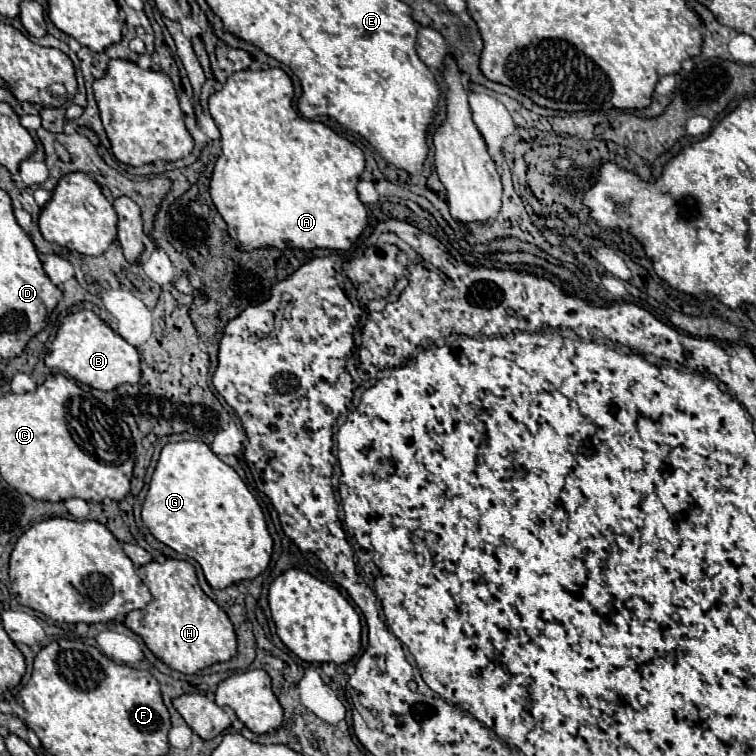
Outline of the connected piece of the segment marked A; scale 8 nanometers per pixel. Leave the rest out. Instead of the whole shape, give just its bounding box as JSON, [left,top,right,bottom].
[210,68,368,250]

